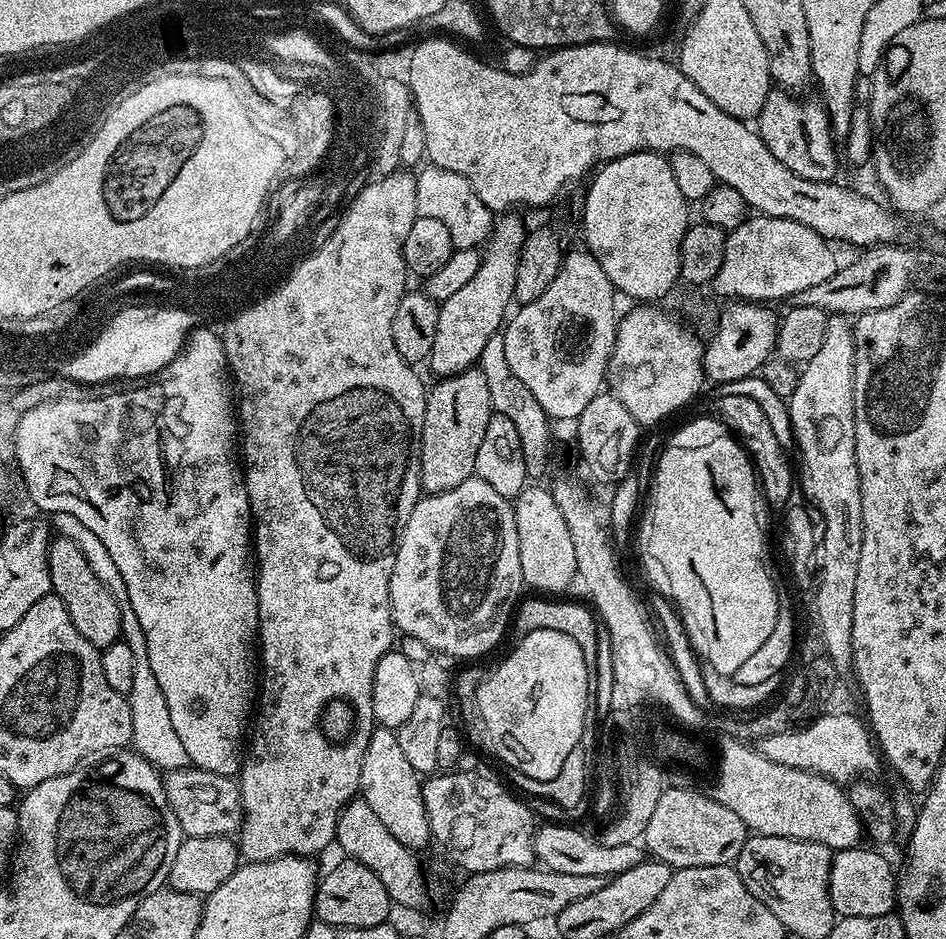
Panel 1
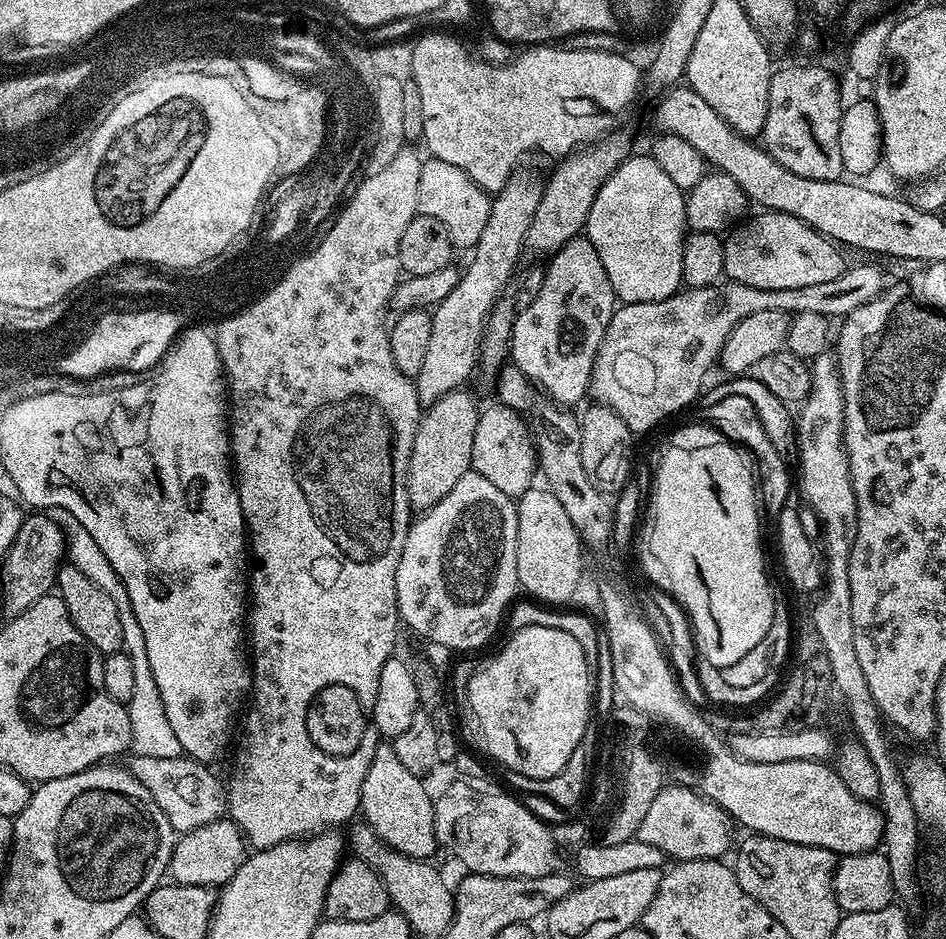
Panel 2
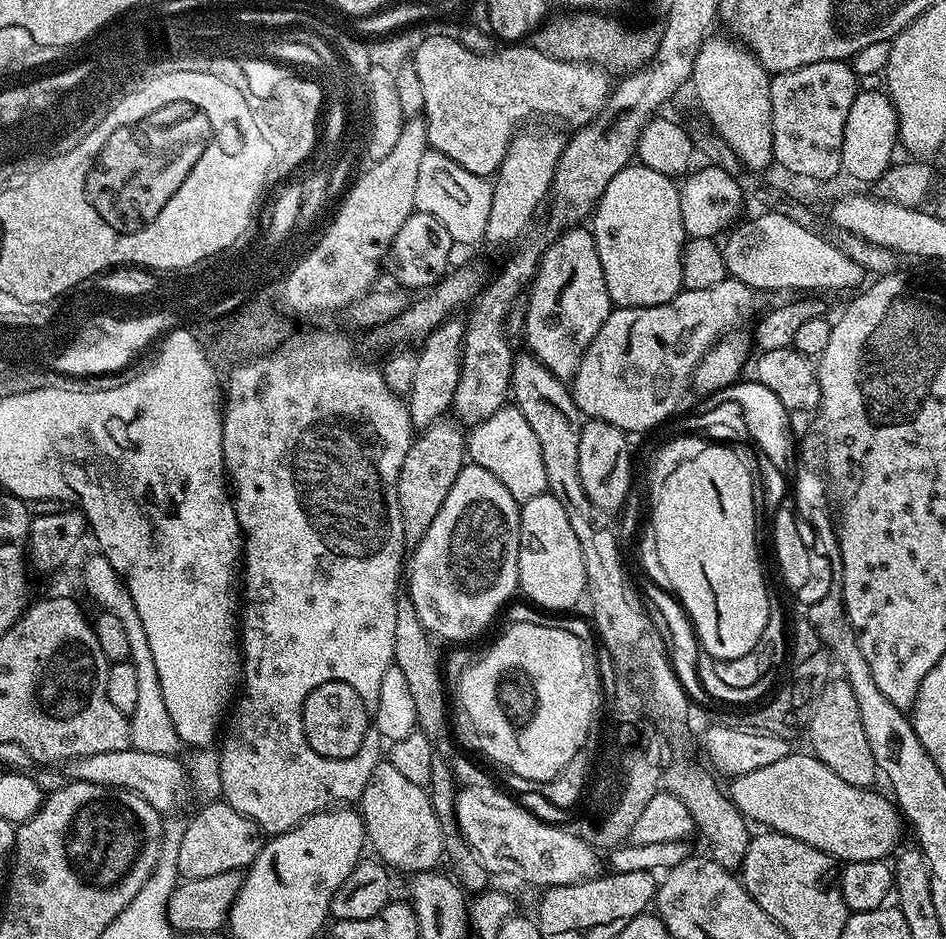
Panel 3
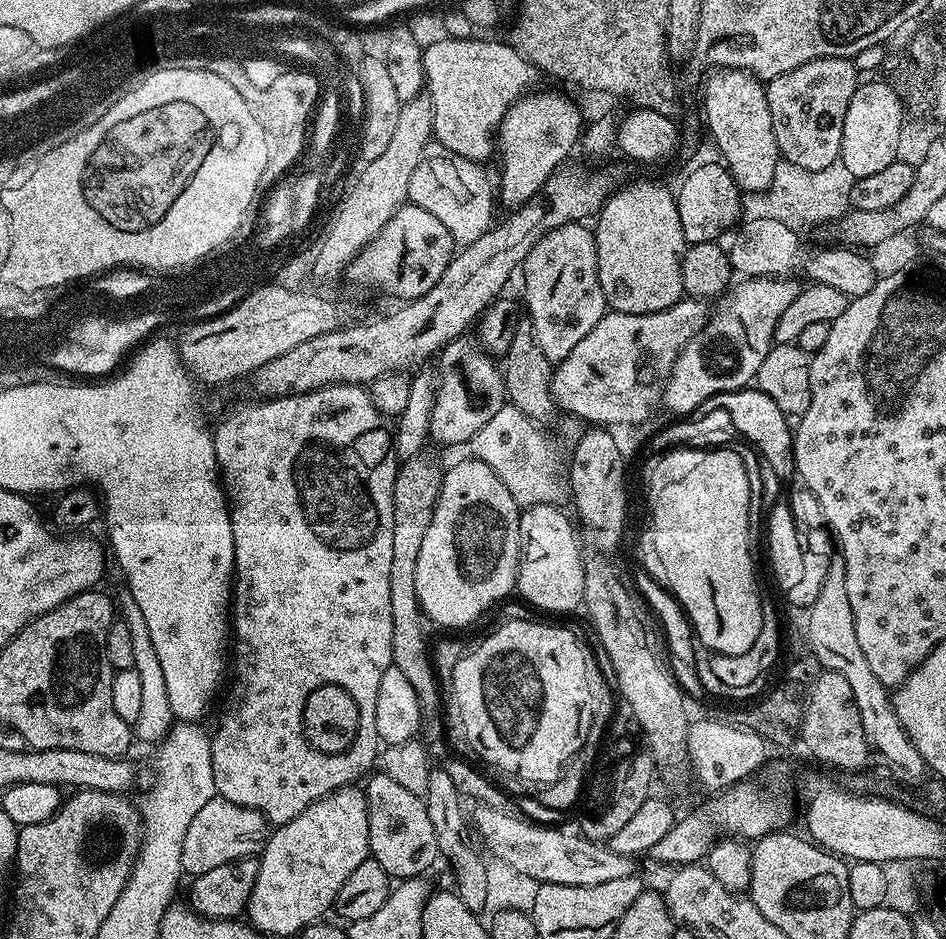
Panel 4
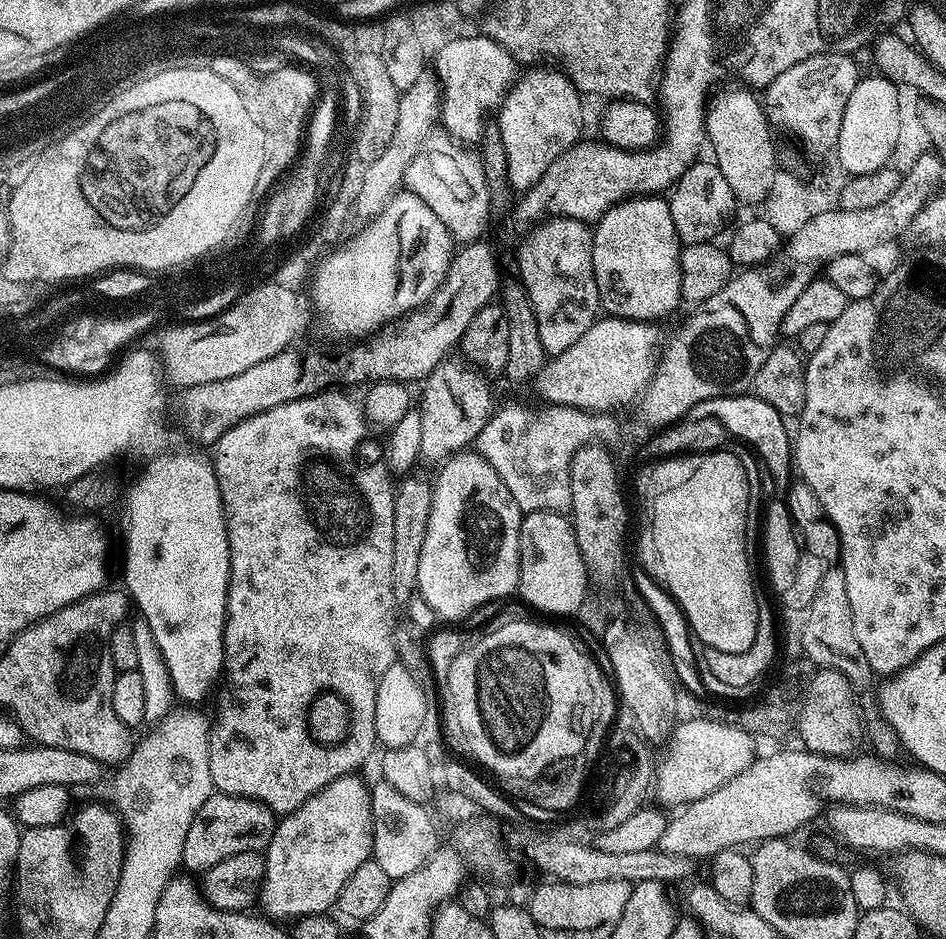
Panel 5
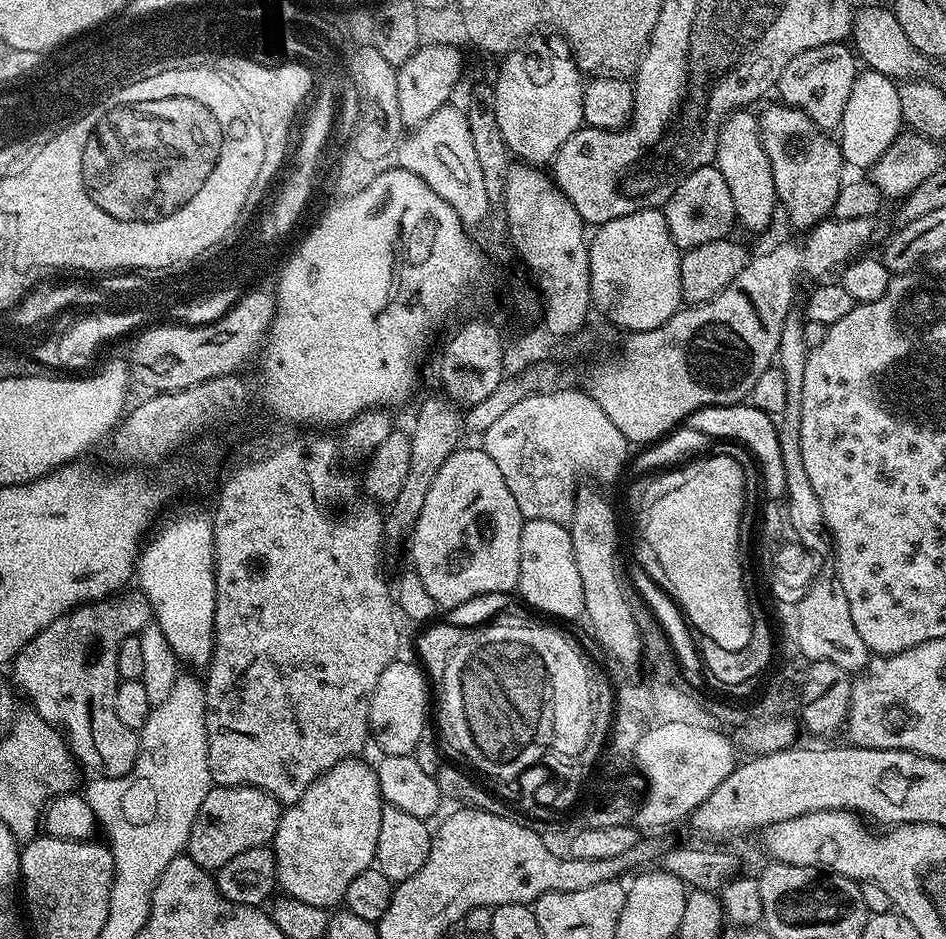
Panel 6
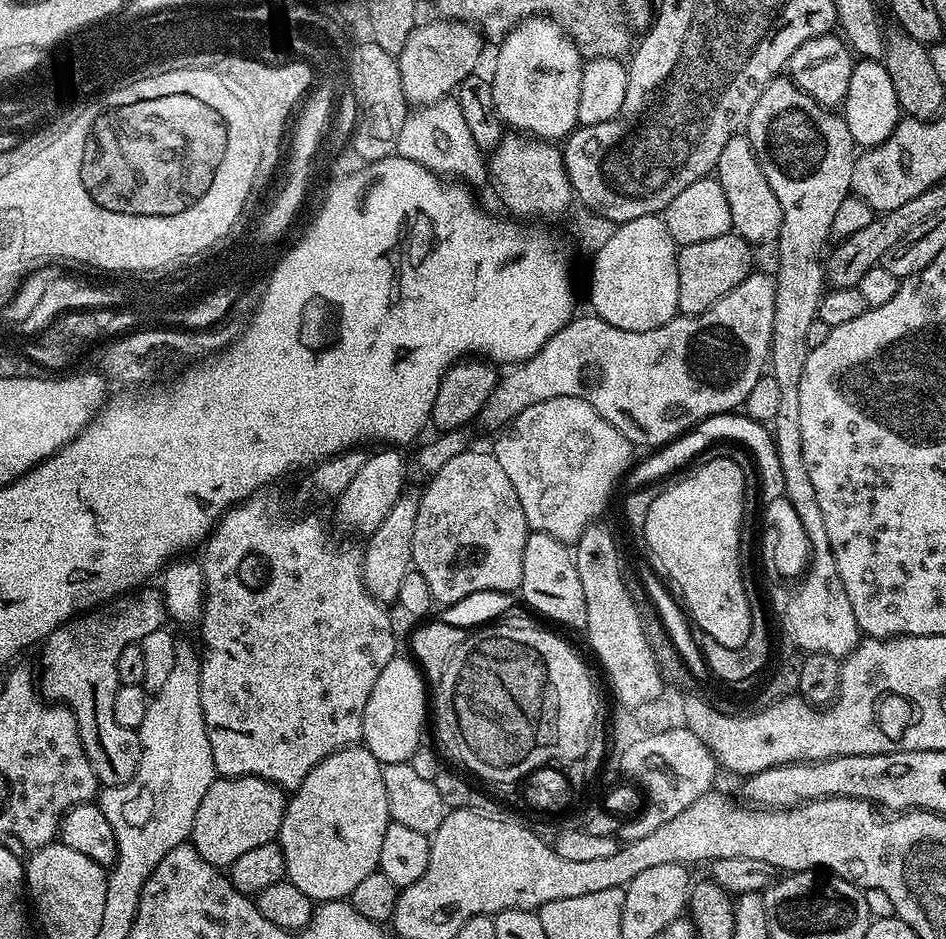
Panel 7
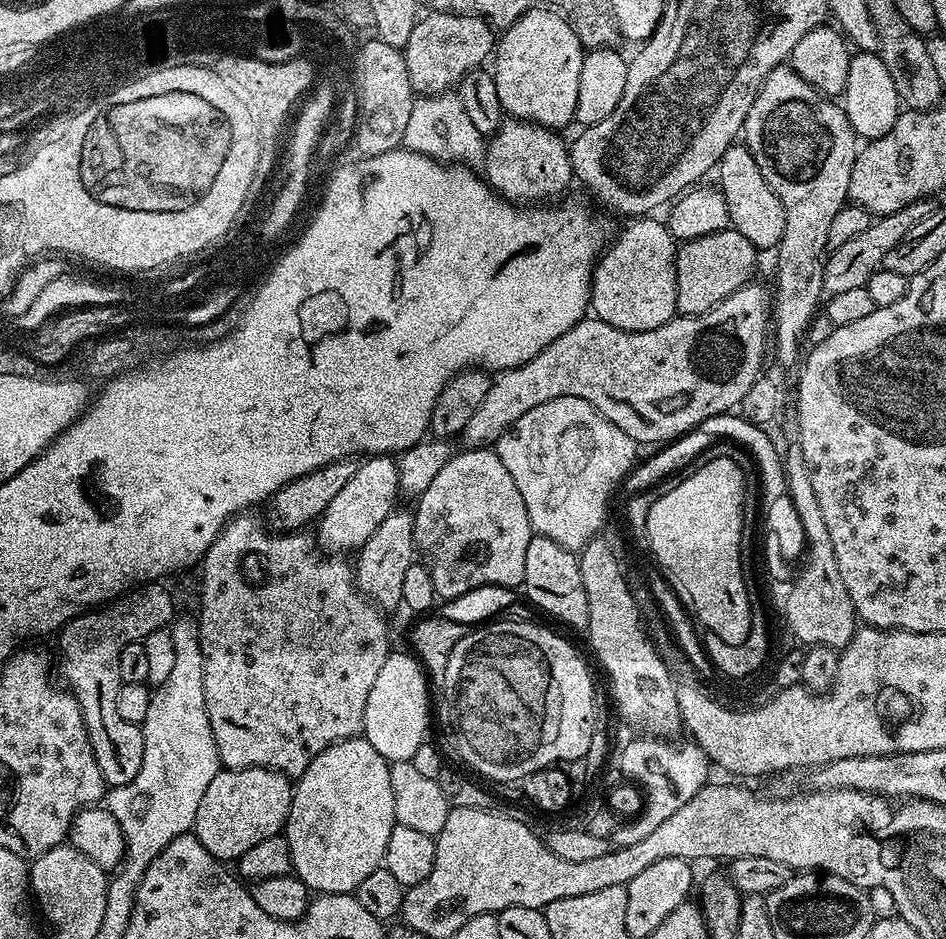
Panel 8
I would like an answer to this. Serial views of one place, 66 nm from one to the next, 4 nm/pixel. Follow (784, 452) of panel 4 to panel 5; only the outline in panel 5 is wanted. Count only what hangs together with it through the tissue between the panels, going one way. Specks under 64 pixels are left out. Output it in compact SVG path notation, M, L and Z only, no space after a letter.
M753 394L742 396L719 396L717 400L702 402L698 410L693 410L686 417L689 421L702 418L716 418L725 430L725 433L740 438L748 445L759 458L763 469L769 478L773 495L778 498L787 495L788 486L792 482L792 469L794 466L794 452L792 438L785 424L786 420L778 410L764 402L762 398Z

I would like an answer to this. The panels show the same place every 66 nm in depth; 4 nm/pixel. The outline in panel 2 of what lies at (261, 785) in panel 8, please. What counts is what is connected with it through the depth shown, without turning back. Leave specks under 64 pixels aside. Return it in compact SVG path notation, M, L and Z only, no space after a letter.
M221 818L206 826L198 826L198 830L185 832L177 839L168 863L168 872L178 884L219 889L232 880L242 866L246 858L244 848L246 841L239 826L232 823L231 819Z

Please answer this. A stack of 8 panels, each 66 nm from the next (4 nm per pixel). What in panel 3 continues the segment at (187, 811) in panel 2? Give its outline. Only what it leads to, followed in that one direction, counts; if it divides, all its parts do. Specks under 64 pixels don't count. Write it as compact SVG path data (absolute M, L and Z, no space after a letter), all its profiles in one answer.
M126 747L122 750L106 750L106 754L79 756L67 765L69 777L82 782L94 782L107 788L125 788L150 802L154 810L161 814L180 808L188 800L190 777L183 763L179 764L176 756L162 754L146 754L146 750Z

